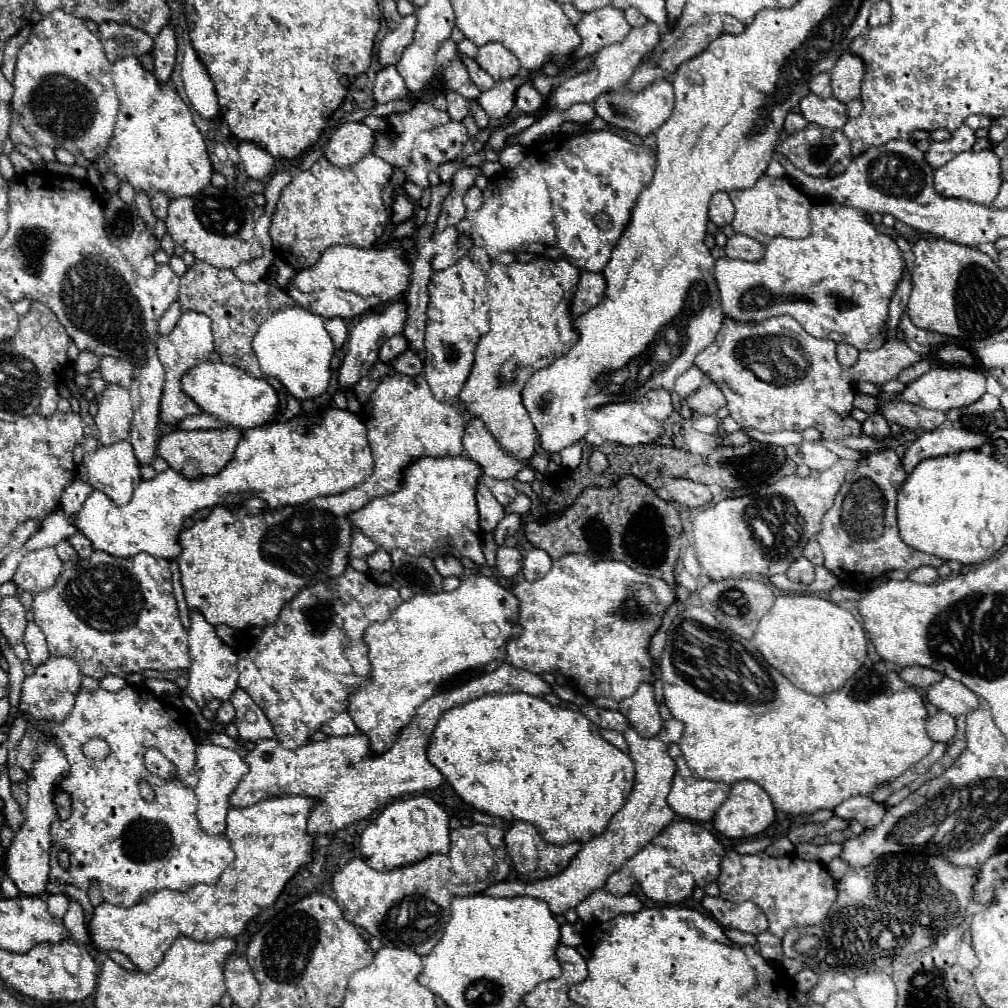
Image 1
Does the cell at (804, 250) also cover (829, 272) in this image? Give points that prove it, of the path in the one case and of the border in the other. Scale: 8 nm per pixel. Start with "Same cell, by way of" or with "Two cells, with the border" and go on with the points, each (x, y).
Same cell, by way of (815, 262)

